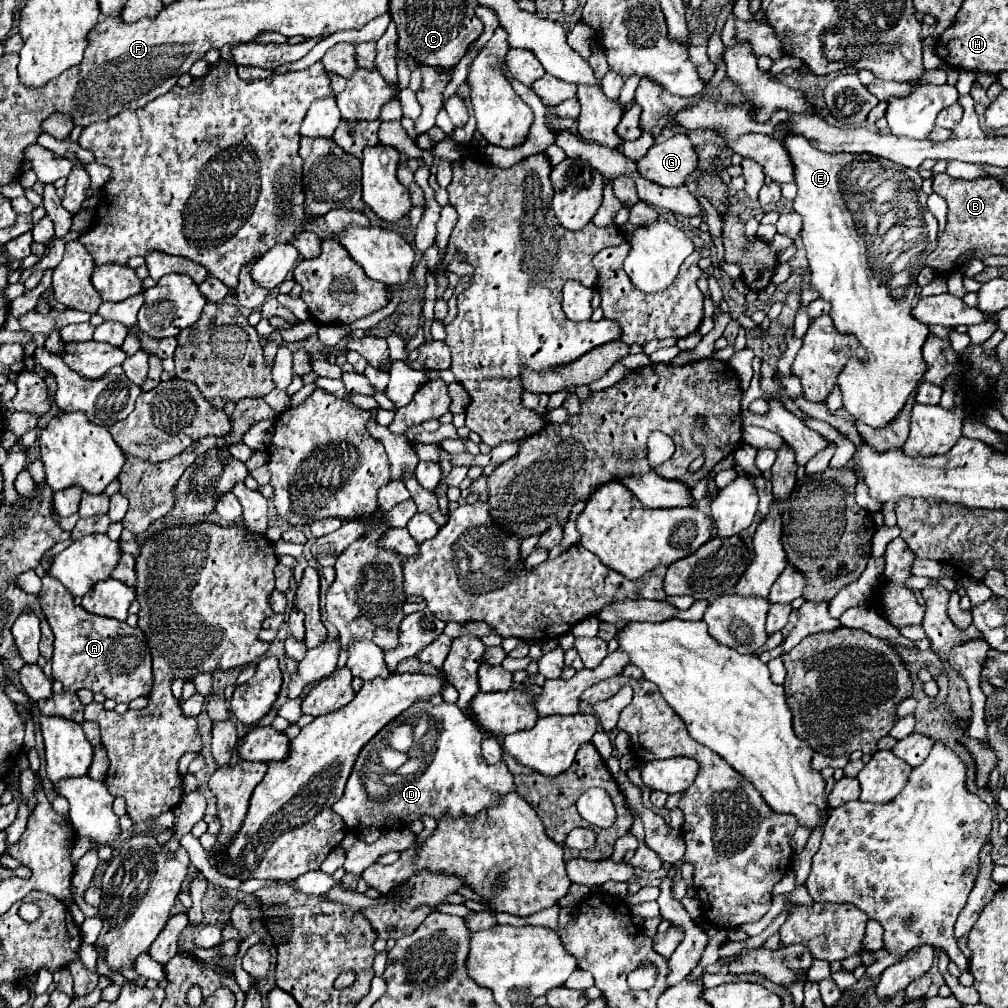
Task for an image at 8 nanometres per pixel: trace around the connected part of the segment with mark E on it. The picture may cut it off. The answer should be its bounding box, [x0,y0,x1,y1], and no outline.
[784,134,938,428]

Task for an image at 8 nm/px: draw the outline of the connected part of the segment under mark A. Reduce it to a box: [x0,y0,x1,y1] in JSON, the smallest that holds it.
[40,576,152,704]

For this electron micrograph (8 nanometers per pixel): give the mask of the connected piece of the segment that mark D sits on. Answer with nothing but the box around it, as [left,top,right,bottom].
[332,700,516,832]

